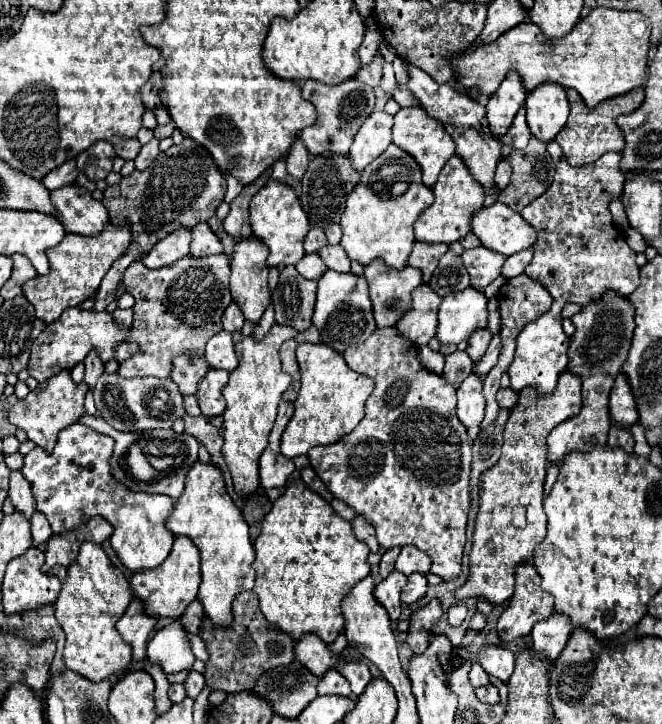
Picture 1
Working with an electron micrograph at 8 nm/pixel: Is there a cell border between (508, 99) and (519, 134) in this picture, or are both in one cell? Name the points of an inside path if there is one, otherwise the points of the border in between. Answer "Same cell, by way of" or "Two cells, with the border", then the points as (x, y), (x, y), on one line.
Two cells, with the border (500, 139), (503, 136), (505, 136), (507, 130), (510, 130), (511, 124), (513, 123), (513, 120), (515, 119), (517, 112), (522, 107), (524, 107)

